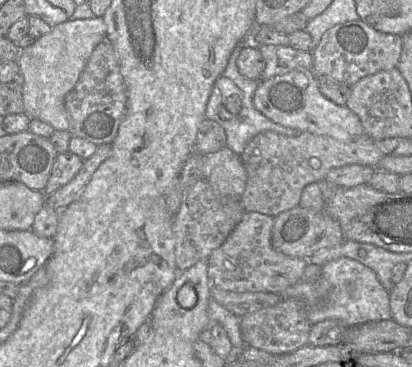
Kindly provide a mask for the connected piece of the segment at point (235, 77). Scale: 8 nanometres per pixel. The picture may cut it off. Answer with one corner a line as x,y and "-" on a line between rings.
245,39
244,41
240,41
237,44
233,52
231,53
231,56
229,58
228,64
224,72
222,73
226,77
228,77
228,79
231,79
239,87
240,91
242,91
242,107
240,112
237,114
232,114
226,109
225,105
223,104
222,102
223,78
220,78
219,80
219,77
216,79
214,83
214,86
206,107
206,118
216,121
225,129
226,136
227,136
227,147
229,147
233,152
235,152
238,155
242,155
249,141
254,136
256,136
261,132
274,131
274,132
288,135
288,136
294,136
300,133
297,130
287,128
277,123
274,123
272,120
267,118
259,110
256,109
253,103
253,96
262,80
249,79
247,77
244,77
239,72
237,67
237,58
239,57
241,50
251,43
254,44
252,41
250,41
250,39

